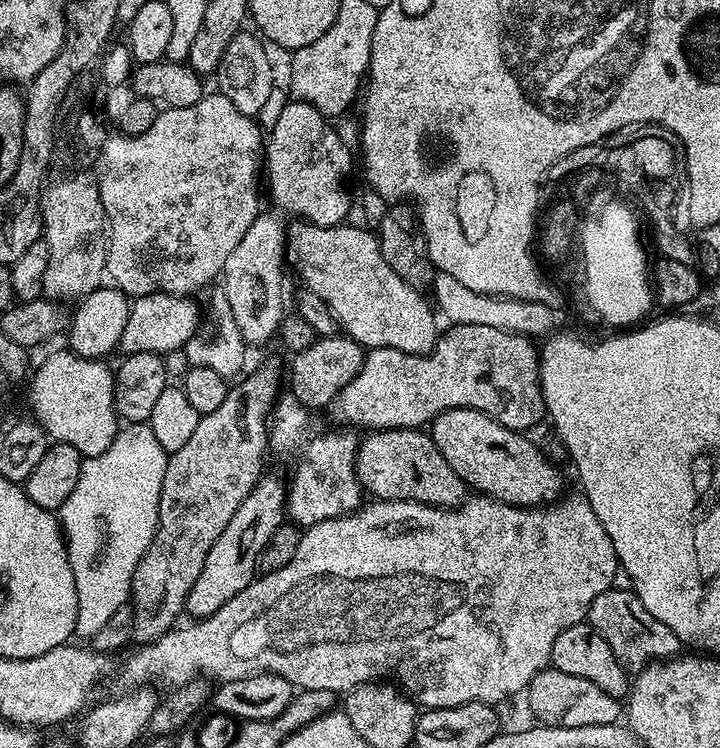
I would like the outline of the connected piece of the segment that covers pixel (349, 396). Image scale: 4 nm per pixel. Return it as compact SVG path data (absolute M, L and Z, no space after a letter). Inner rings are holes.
M453 324L447 329L449 332L439 337L436 345L425 356L415 356L414 354L406 354L402 350L394 350L393 348L373 348L365 355L364 364L358 370L358 374L345 386L339 394L334 397L330 405L330 413L337 420L337 425L351 426L353 429L368 428L364 430L383 430L386 428L420 428L435 420L438 414L442 414L451 408L473 408L482 414L486 414L490 418L494 418L502 426L506 426L512 432L527 433L528 428L532 428L541 419L545 419L544 395L540 389L540 354L535 344L529 337L521 336L518 332L507 332L506 330L498 330L494 326L466 326L465 324Z

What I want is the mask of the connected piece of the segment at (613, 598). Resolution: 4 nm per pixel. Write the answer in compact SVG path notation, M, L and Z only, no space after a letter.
M611 588L596 595L588 611L587 623L605 638L619 664L630 674L640 672L651 663L663 662L677 655L678 641L670 626L658 622L632 591Z

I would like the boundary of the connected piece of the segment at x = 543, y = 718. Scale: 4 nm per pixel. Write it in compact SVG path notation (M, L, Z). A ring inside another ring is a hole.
M546 667L530 681L526 689L528 708L537 716L541 725L564 726L606 726L617 723L622 716L622 704L617 697L606 694L594 682L566 674L554 667Z

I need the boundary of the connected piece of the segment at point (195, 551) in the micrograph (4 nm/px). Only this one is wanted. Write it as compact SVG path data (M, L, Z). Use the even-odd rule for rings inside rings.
M264 364L261 368L250 372L236 382L241 384L233 383L229 387L226 398L222 406L218 406L218 410L210 410L210 414L201 416L193 436L182 446L182 450L173 452L168 457L166 474L162 478L162 494L158 502L156 537L150 542L146 554L142 554L142 562L138 562L138 570L134 570L132 579L130 611L132 631L137 645L150 644L172 631L179 621L176 619L184 612L184 603L190 594L190 586L198 582L198 574L202 574L202 566L206 566L206 554L210 554L214 542L218 542L222 530L226 530L230 518L234 518L234 510L242 506L242 502L252 493L265 471L264 455L267 457L270 452L268 446L270 417L282 392L280 368L276 364Z

